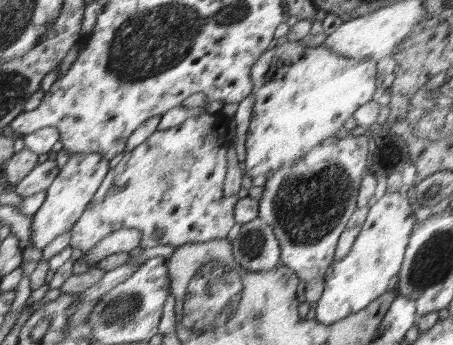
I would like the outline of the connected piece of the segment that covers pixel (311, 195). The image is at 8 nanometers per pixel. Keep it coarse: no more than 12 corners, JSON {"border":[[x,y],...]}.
{"border":[[328,137],[264,185],[258,218],[301,281],[359,207],[367,139]]}

